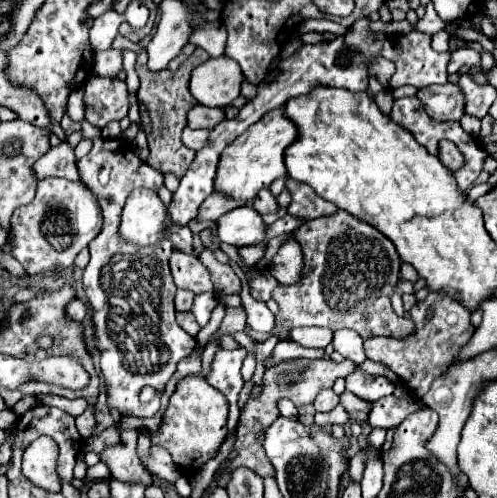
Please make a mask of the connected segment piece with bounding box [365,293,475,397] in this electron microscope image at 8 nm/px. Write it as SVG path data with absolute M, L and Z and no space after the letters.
M429 293L425 301L419 301L409 311L411 319L417 325L415 335L407 339L389 339L389 337L375 337L365 341L365 353L371 361L387 365L401 381L403 385L415 395L421 397L427 393L435 377L443 375L459 349L471 339L473 327L471 327L471 313L467 309L461 309L457 301L451 301L449 297L443 297L439 293Z

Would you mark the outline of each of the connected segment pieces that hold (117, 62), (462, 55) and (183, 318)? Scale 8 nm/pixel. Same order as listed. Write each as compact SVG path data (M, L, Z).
M99 51L95 53L95 59L93 59L93 71L97 75L103 75L103 77L111 77L115 79L117 73L121 71L123 67L123 53L121 51Z
M457 49L457 51L453 51L451 61L449 61L449 73L459 73L459 69L463 65L469 65L469 67L481 65L481 55L477 51L473 51L473 49Z
M177 313L177 323L179 323L191 337L197 337L197 333L199 333L199 329L201 329L191 313Z

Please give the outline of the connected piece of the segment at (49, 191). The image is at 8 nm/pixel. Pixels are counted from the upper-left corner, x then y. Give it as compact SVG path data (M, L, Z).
M47 177L37 183L33 201L19 207L11 215L13 249L11 255L23 265L29 275L41 275L43 271L59 271L71 267L77 253L89 245L101 231L103 217L101 207L93 193L83 185L59 177Z

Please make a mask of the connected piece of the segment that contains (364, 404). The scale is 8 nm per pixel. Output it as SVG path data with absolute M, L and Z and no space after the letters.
M345 391L345 393L341 395L341 405L343 405L345 411L349 413L349 417L355 419L357 423L367 421L369 411L371 411L371 403L369 403L369 401L365 401L365 399L361 399L361 397L355 397L355 395L349 393L349 391Z

